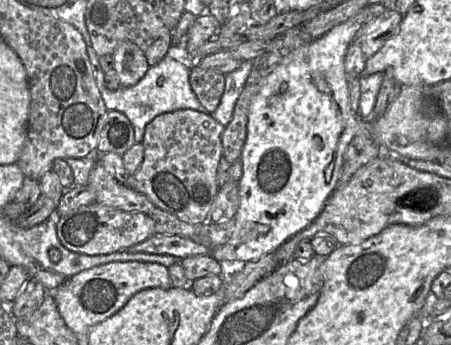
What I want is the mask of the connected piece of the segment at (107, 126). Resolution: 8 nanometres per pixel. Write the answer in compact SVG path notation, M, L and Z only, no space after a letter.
M108 110L98 123L98 151L123 156L134 144L134 129L128 117L120 111Z

